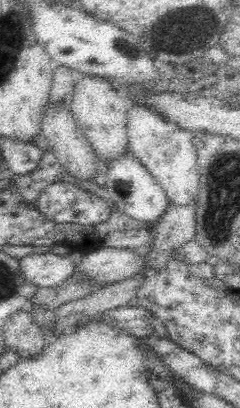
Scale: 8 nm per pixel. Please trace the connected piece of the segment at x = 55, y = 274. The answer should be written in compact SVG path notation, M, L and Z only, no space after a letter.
M72 252L68 256L55 253L34 253L19 257L20 269L26 283L48 288L69 279L75 273L77 263L84 256L82 252Z

